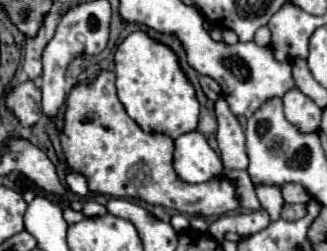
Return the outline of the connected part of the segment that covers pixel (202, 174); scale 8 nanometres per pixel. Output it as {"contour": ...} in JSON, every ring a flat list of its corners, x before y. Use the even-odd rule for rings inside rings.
{"contour":[[189,132,175,140,173,168,189,184,201,184,223,174,221,158,199,132]]}

